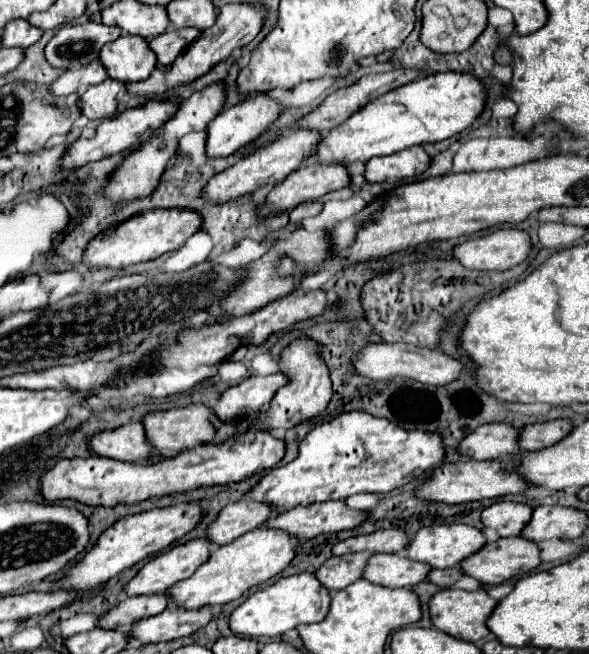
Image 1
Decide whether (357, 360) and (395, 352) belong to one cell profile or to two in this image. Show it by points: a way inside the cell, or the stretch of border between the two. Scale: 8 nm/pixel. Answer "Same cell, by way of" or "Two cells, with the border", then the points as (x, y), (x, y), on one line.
Same cell, by way of (376, 358)

